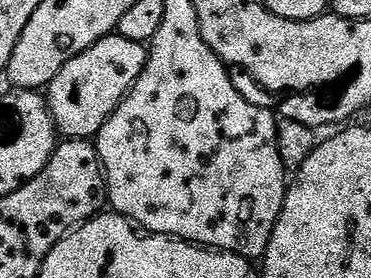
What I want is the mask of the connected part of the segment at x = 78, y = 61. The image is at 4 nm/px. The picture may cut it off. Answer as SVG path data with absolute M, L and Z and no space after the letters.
M117 35L102 37L88 51L80 51L52 79L48 87L48 104L54 127L66 139L94 139L108 123L116 107L125 99L146 66L146 45Z

